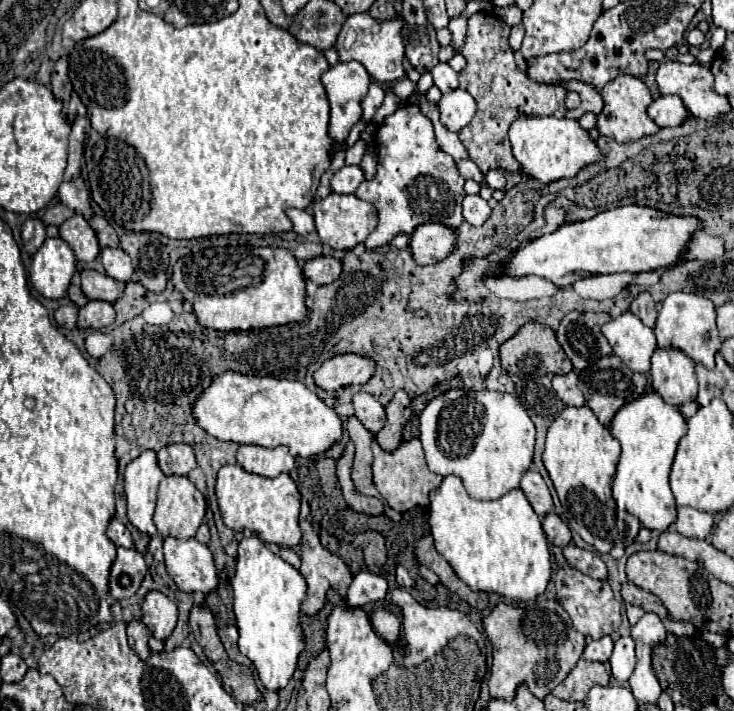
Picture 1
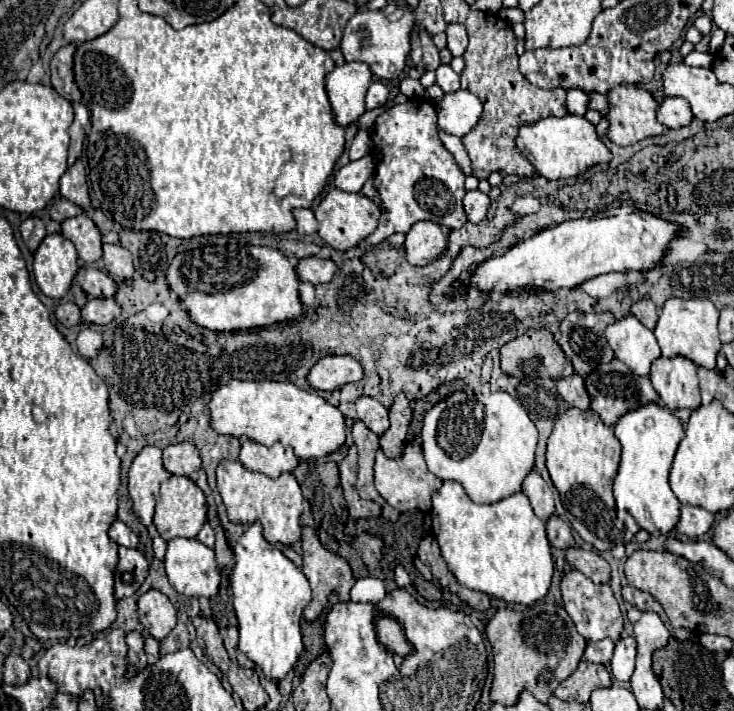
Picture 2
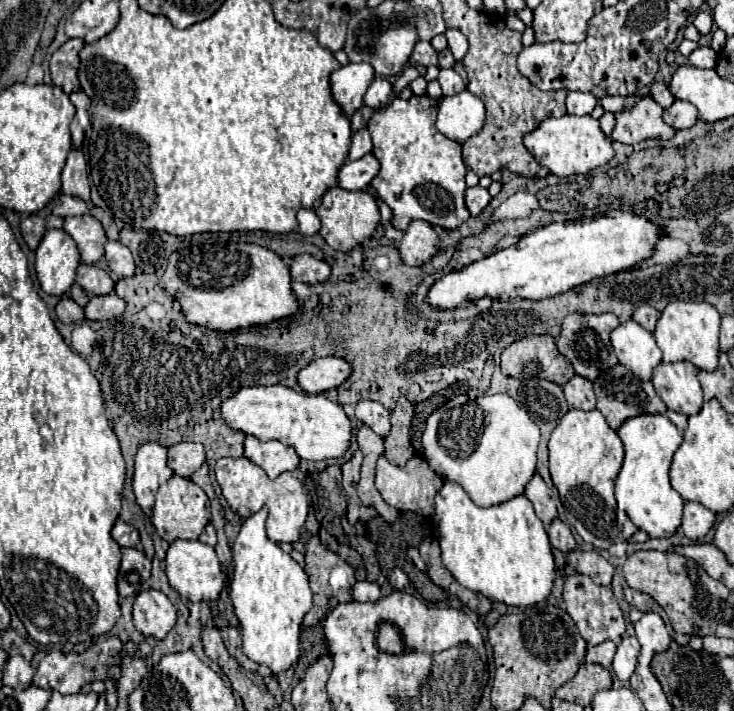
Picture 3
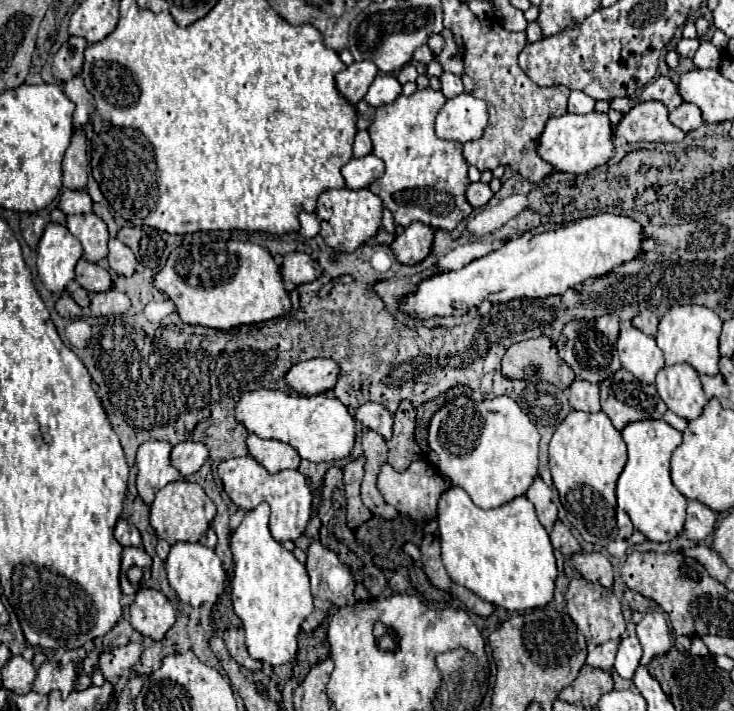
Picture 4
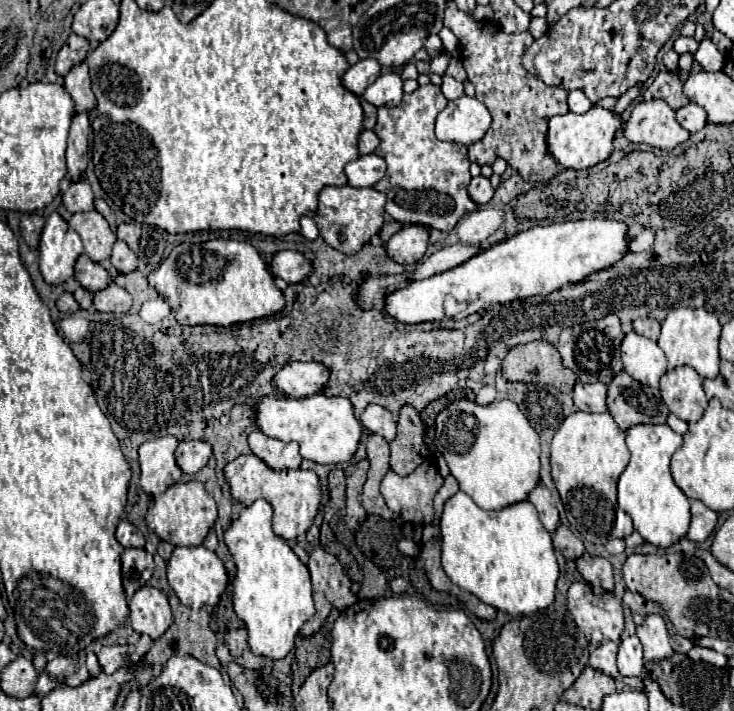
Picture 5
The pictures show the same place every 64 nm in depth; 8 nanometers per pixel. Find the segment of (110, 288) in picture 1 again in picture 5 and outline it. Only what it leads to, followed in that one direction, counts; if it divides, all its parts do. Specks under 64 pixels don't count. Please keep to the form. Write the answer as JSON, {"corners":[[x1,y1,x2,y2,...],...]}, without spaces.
{"corners":[[82,254,78,260,76,260,76,266,74,266,74,278,90,292,98,292,98,290,104,290,108,284,110,284,110,276,108,272,94,260,90,260,86,254]]}

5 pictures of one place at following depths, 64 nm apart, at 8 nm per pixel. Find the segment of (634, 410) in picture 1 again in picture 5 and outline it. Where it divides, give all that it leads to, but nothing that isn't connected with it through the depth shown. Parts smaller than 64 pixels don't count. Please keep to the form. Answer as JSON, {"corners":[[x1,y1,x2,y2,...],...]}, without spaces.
{"corners":[[638,424,626,432,626,444,632,458,618,482,618,506,632,518,634,528,646,542,668,548,686,536,690,524,690,500,670,476,670,458,682,446,682,436,668,424]]}

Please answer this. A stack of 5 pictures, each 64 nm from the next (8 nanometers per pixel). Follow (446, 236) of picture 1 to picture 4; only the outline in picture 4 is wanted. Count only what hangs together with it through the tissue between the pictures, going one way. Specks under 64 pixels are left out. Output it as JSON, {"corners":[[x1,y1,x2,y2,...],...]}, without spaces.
{"corners":[[412,222,406,230,396,234,390,248,400,264,418,264,430,254,432,238,434,238,434,230,430,226]]}

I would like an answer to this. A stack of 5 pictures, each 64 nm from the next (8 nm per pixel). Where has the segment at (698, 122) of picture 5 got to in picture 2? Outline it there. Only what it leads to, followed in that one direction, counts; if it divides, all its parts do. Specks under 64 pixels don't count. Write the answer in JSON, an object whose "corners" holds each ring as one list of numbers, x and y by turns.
{"corners":[[664,98,658,108,658,122,666,128,682,128,692,122,690,104,684,98]]}

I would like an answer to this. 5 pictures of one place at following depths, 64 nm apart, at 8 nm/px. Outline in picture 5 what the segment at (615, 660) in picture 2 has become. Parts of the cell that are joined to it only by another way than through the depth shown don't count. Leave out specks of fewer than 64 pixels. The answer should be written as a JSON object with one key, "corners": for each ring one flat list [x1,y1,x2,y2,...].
{"corners":[[628,636,622,640,618,650,618,670,624,676,642,676,644,660,642,660,642,644,638,636]]}

